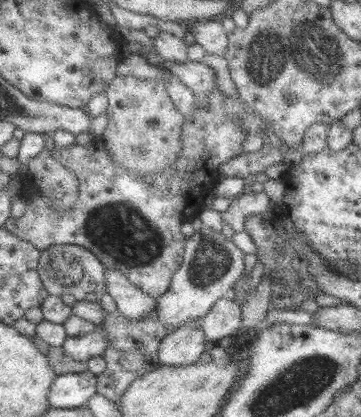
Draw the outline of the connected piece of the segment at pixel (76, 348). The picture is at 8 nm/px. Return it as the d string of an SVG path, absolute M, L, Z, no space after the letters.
M99 327L97 332L85 336L70 336L64 344L67 354L82 362L91 361L94 357L105 356L109 348L110 338Z

